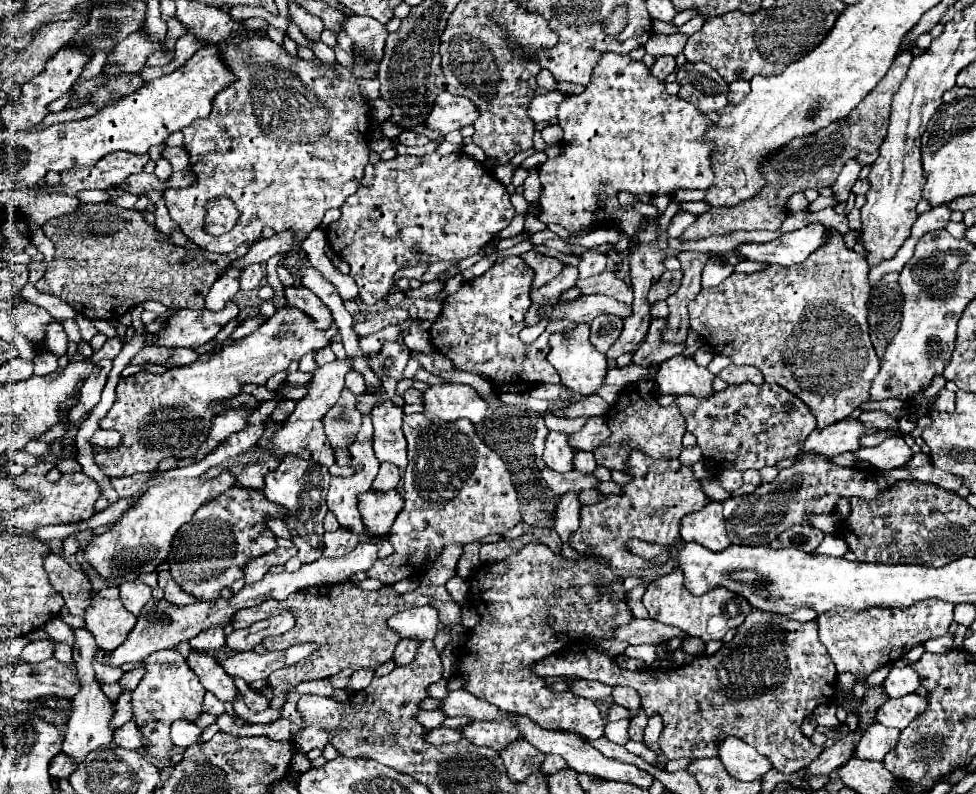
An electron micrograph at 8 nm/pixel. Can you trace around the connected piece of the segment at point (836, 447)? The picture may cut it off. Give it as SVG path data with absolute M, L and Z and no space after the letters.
M842 419L838 423L832 423L824 429L814 429L804 445L802 445L802 453L818 453L818 455L840 455L846 451L856 451L858 449L858 439L860 435L864 435L866 429L856 421L856 419Z

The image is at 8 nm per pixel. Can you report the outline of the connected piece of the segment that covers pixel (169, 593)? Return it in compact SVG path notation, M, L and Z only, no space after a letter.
M160 571L158 573L158 585L164 589L164 599L176 605L190 605L196 599L190 599L190 595L184 595L184 591L170 579L168 571Z

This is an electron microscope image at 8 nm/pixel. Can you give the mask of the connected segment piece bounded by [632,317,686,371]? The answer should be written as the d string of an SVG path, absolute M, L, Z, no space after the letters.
M660 317L650 323L646 339L632 353L632 363L634 365L640 365L640 367L644 367L644 369L650 371L658 363L662 363L662 359L674 357L674 355L678 355L678 353L684 351L684 347L686 347L684 343L666 343L662 339L662 331L666 329L666 325L668 325L668 319L660 319Z

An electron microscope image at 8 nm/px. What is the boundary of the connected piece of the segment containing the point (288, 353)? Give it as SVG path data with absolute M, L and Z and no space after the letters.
M282 307L240 343L222 347L208 363L172 367L164 375L136 373L122 377L116 387L116 401L100 421L102 429L120 431L122 441L114 451L94 449L96 465L108 477L132 475L138 471L152 471L160 459L170 455L192 455L194 447L206 439L210 419L216 415L208 409L212 401L224 401L238 395L244 383L264 385L268 377L288 369L292 361L300 361L306 353L326 347L334 335L338 335L334 321L328 329L318 329L314 319L304 311Z

